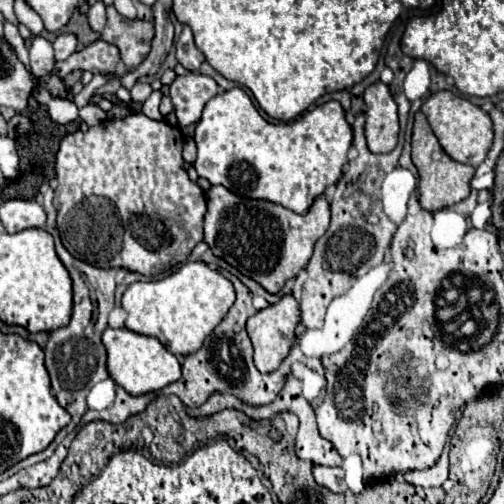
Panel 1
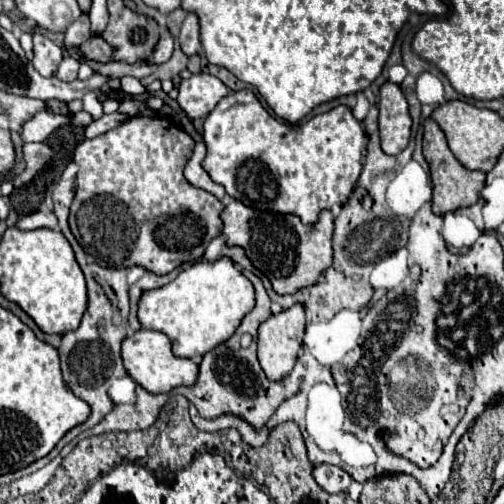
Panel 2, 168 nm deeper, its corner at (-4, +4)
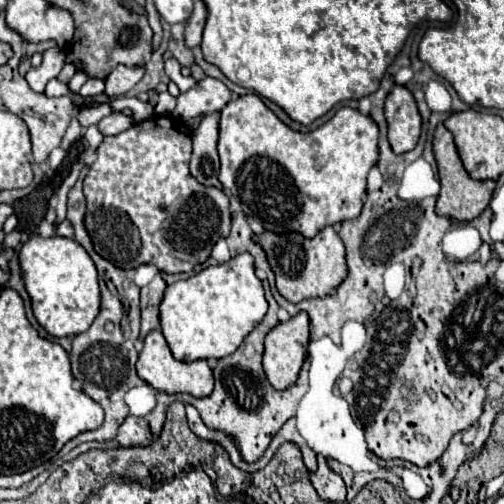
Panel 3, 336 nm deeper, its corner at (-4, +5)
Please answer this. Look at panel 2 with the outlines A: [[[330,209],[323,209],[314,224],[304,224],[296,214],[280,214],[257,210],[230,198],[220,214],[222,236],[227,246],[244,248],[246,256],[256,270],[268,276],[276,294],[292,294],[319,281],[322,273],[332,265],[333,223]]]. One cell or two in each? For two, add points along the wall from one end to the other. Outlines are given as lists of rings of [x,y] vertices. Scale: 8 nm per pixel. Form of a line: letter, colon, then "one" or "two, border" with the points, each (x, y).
A: one

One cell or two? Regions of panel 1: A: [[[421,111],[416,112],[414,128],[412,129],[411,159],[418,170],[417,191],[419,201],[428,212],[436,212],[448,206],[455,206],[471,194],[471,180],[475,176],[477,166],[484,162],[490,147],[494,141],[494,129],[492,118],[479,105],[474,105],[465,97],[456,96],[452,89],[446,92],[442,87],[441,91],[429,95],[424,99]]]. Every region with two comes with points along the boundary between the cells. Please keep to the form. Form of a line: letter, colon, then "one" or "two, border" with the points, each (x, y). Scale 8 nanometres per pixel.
A: two, border (422, 111), (439, 145), (454, 160), (471, 165), (475, 169)

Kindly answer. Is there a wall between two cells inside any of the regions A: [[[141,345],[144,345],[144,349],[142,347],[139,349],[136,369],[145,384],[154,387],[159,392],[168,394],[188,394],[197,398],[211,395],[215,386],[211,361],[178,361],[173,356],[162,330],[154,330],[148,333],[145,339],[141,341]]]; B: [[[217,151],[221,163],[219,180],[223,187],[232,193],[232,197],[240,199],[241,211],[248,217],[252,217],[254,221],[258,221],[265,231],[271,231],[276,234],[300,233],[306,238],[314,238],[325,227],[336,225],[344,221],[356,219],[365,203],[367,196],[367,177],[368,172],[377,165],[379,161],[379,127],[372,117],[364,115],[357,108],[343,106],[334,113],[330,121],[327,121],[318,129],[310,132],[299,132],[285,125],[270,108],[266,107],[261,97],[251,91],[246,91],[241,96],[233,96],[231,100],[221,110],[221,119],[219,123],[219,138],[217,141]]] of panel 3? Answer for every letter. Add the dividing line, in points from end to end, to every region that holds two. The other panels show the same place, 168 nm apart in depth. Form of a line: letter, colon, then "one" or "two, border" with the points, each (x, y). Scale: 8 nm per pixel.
A: one
B: one

